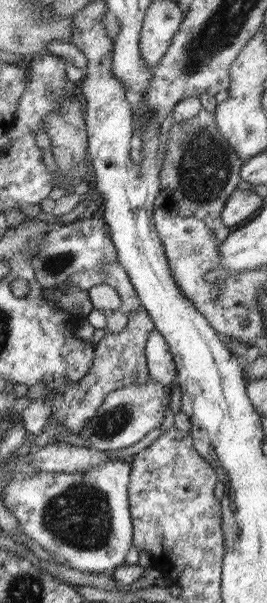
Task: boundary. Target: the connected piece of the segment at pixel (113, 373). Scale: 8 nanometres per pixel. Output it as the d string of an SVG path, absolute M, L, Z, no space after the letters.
M143 307L131 313L123 332L111 333L106 330L106 336L93 345L91 370L83 380L70 383L61 394L52 399L51 421L62 423L62 427L71 431L75 436L86 426L103 405L104 397L109 393L127 387L127 385L143 385L149 381L145 349L149 335L156 330L153 320Z

